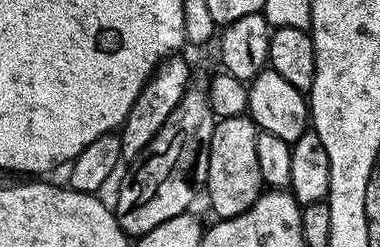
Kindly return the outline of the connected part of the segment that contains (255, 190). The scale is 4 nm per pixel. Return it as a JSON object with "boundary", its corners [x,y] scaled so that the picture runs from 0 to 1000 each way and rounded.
{"boundary":[[[647,462],[566,490],[537,757],[537,802],[553,814],[566,887],[608,883],[653,858],[653,842],[663,842],[663,826],[674,826],[674,810],[695,777],[684,648],[674,632],[682,538],[679,506]]]}

